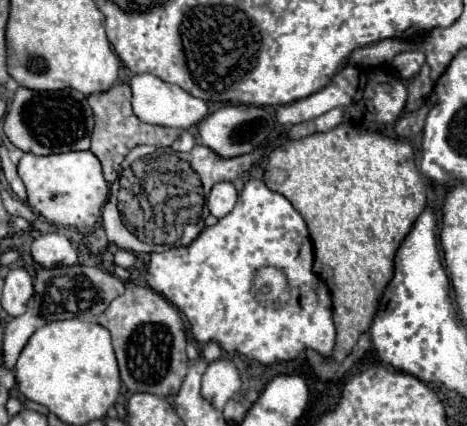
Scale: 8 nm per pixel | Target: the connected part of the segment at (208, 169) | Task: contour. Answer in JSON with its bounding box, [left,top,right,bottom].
[180,144,262,195]

